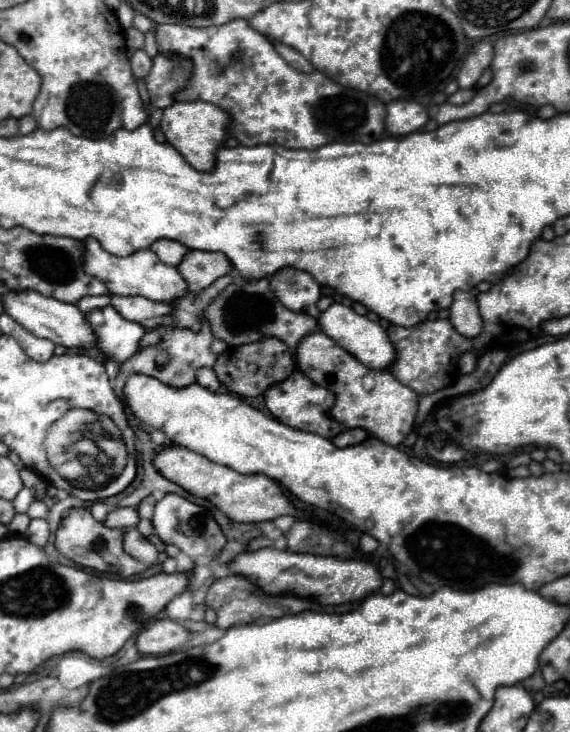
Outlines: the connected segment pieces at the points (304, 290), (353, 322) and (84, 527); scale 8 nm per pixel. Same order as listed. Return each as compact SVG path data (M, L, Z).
M284 267L270 277L270 289L282 301L284 307L292 311L302 311L306 305L312 305L320 297L320 287L310 273Z
M332 303L326 311L320 313L318 325L342 349L346 349L348 353L352 353L358 361L362 361L370 369L388 369L390 363L394 361L394 353L396 351L394 351L394 347L392 347L386 331L378 323L370 321L366 315L358 315L352 307L346 307L342 303Z
M70 509L70 515L62 519L60 529L56 533L56 549L64 557L72 559L76 565L100 573L118 573L122 577L132 577L142 573L146 565L136 561L132 555L128 555L122 549L122 539L124 539L122 529L108 529L104 523L96 521L88 509Z

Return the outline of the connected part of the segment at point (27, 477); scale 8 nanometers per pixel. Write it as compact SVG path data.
M22 467L22 469L20 469L20 477L22 477L24 485L34 491L34 499L42 501L44 495L46 495L46 487L48 487L46 481L44 481L36 471L32 471L32 469L28 469L28 467Z

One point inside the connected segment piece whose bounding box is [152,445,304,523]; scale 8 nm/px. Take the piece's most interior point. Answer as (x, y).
(245, 498)

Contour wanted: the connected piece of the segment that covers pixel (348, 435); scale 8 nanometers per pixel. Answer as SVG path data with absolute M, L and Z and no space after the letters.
M344 429L340 435L336 435L332 439L332 443L336 447L350 447L350 445L358 445L368 437L368 433L364 429Z

